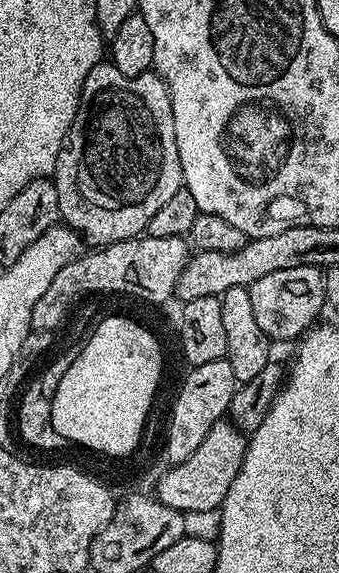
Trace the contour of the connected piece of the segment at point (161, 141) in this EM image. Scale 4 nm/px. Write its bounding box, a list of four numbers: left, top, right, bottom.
[53,61,183,248]

